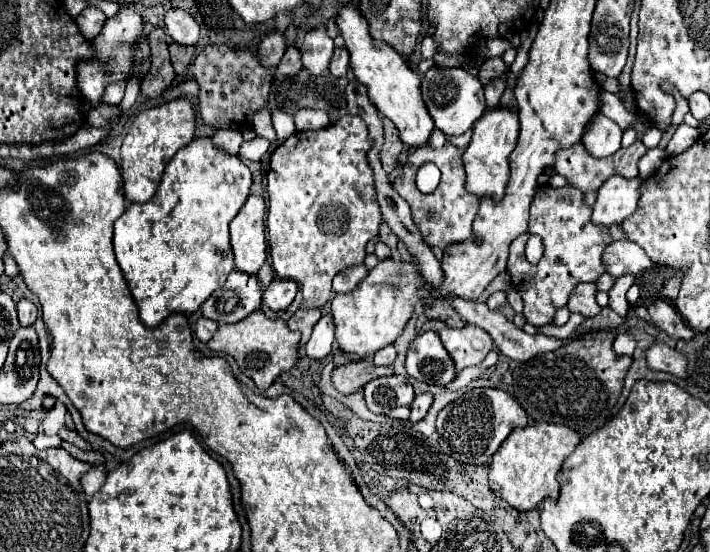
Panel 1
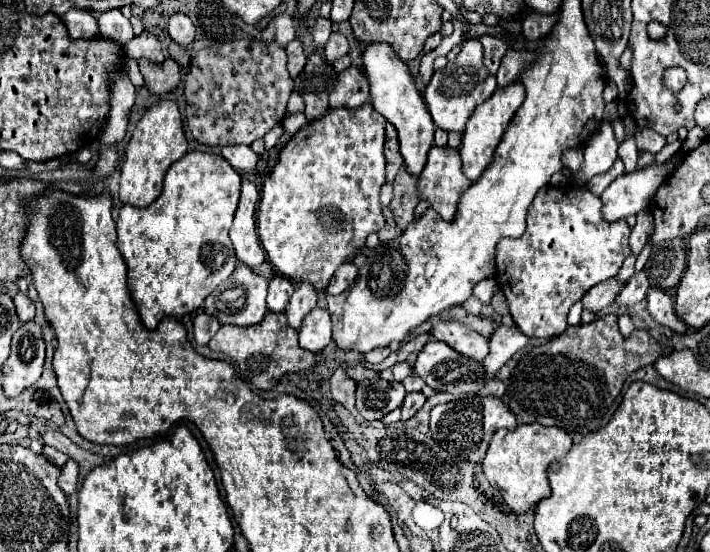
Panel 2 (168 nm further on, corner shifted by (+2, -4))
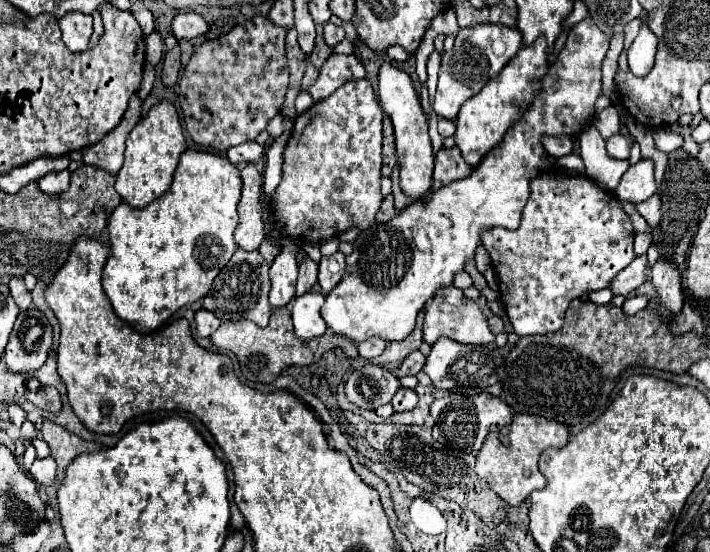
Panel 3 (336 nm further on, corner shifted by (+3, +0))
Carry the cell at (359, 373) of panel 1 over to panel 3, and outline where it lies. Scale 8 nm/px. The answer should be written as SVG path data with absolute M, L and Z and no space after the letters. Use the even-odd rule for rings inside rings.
M416 350L416 352L412 352L404 362L402 362L402 366L398 366L398 370L394 372L398 378L402 378L402 376L408 376L408 374L418 374L422 368L424 368L424 364L426 364L426 356L420 352L420 350Z

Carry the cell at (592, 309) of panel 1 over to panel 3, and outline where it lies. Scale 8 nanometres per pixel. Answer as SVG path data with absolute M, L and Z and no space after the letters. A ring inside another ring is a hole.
M636 256L634 262L624 268L614 282L610 284L614 294L622 294L622 296L630 296L640 284L644 284L650 278L650 270L648 270L648 258L646 256Z

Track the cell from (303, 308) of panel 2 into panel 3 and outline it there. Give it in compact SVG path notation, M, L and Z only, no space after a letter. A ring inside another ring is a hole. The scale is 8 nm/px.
M308 256L300 262L300 266L298 266L300 274L298 274L298 284L296 284L296 296L312 290L312 286L318 282L318 278L316 278L316 266L318 264L314 260L310 260Z

